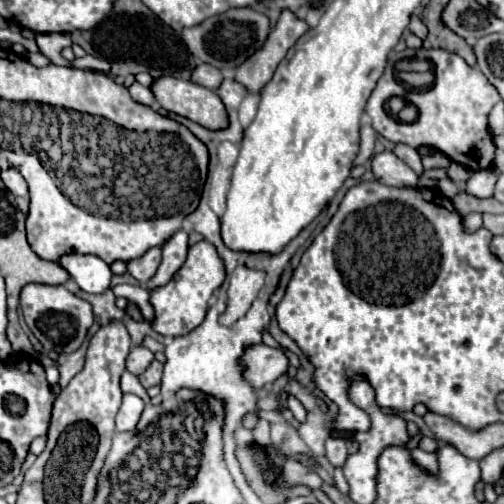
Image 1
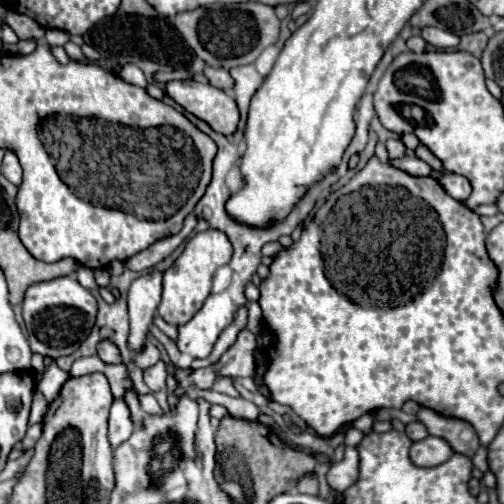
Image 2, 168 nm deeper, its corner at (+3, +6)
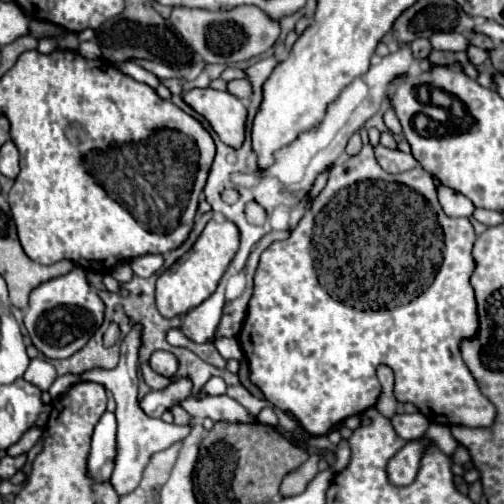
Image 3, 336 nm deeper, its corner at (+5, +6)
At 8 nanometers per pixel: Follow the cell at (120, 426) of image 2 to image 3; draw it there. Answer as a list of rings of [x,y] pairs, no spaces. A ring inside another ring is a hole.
[[[105,412],[95,426],[91,440],[91,456],[87,460],[89,474],[95,480],[109,480],[117,456],[117,422],[113,412]]]

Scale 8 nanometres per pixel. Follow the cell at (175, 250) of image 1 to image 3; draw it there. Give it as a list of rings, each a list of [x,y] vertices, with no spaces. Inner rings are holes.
[[[133,324],[129,334],[123,338],[121,342],[121,360],[117,364],[117,368],[113,370],[103,370],[103,368],[91,368],[85,370],[81,374],[81,380],[91,380],[91,382],[99,382],[103,384],[117,402],[117,458],[115,458],[115,470],[111,474],[111,484],[115,488],[115,492],[119,496],[125,496],[129,492],[133,492],[141,480],[141,472],[147,466],[149,458],[155,452],[161,452],[165,448],[169,448],[171,444],[183,440],[191,428],[189,426],[177,426],[177,424],[167,424],[163,420],[151,418],[143,412],[143,408],[139,406],[139,398],[137,398],[137,368],[139,368],[139,352],[141,352],[141,324]]]

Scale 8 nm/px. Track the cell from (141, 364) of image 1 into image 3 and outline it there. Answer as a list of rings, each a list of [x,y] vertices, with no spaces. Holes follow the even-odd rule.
[[[157,350],[157,352],[153,352],[151,358],[149,358],[149,366],[151,366],[155,372],[171,378],[171,376],[175,374],[175,370],[177,370],[177,358],[175,358],[171,352]]]

